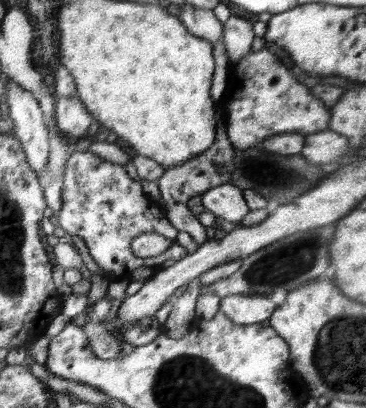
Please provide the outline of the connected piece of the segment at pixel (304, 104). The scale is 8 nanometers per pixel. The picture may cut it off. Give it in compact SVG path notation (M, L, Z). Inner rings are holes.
M268 48L249 50L238 64L230 63L230 67L241 67L241 75L237 73L241 79L241 105L235 105L233 121L227 125L228 140L234 149L246 151L260 141L278 134L297 132L305 135L329 130L327 107L311 94L309 83L297 82L291 71Z

